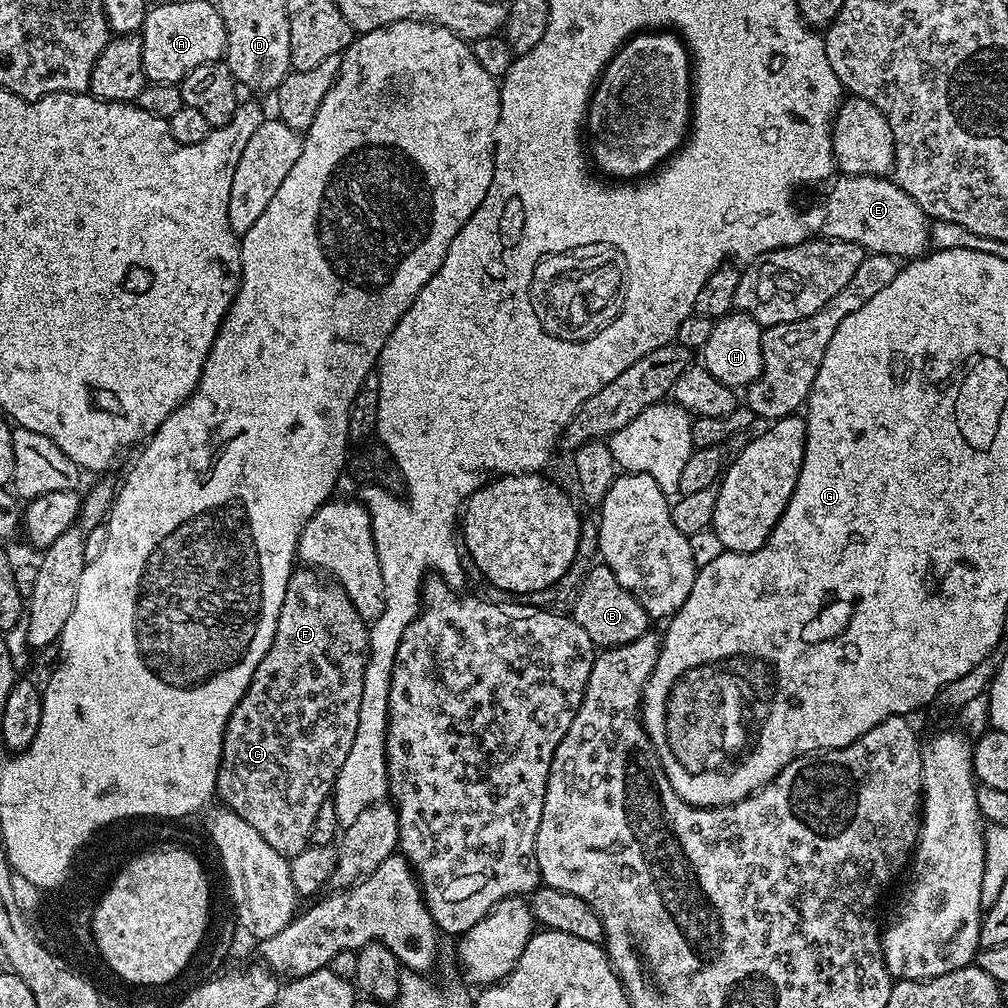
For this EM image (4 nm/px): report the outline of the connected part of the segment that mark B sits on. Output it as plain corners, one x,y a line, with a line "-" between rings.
600,562
597,565
597,568
585,574
570,615
578,622
578,626
582,626
582,630
586,630
586,634
590,634
597,649
626,646
626,642
634,642
634,638
642,638
642,634
649,631
650,617
644,607
622,586
622,582
618,582
607,564

